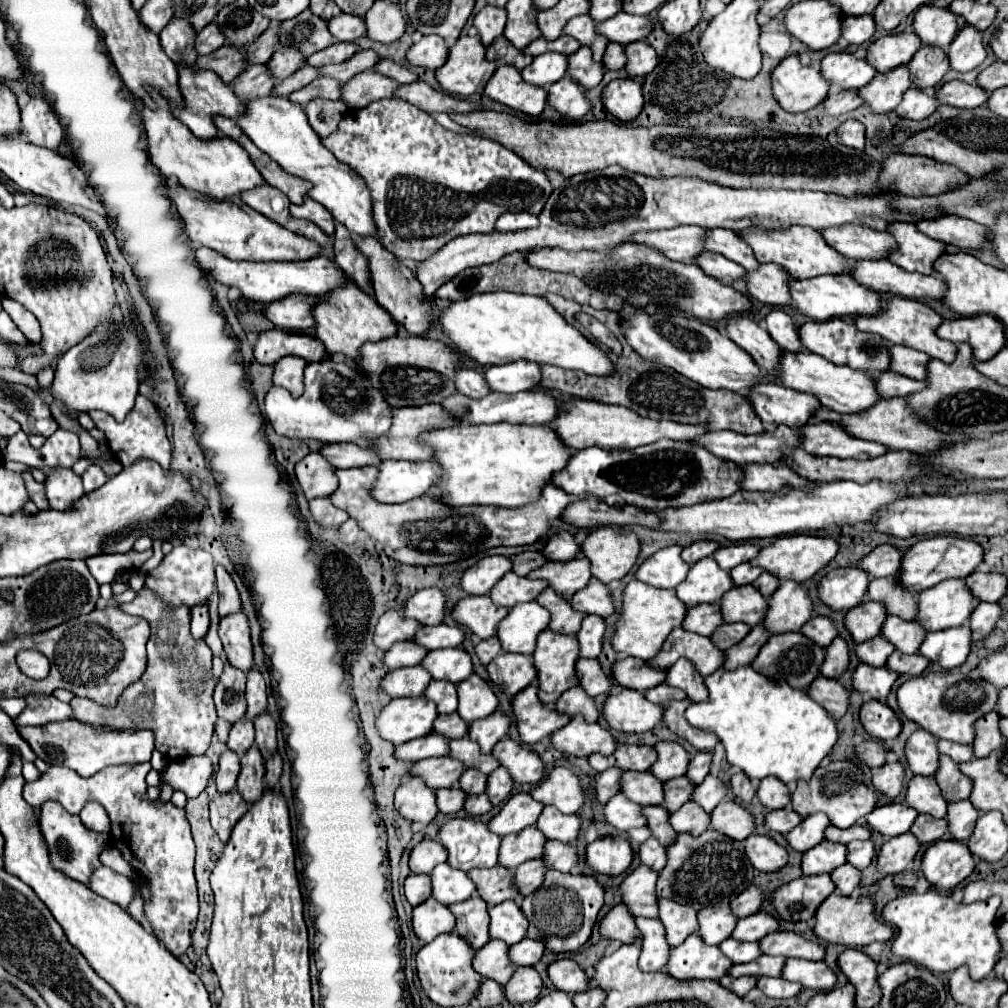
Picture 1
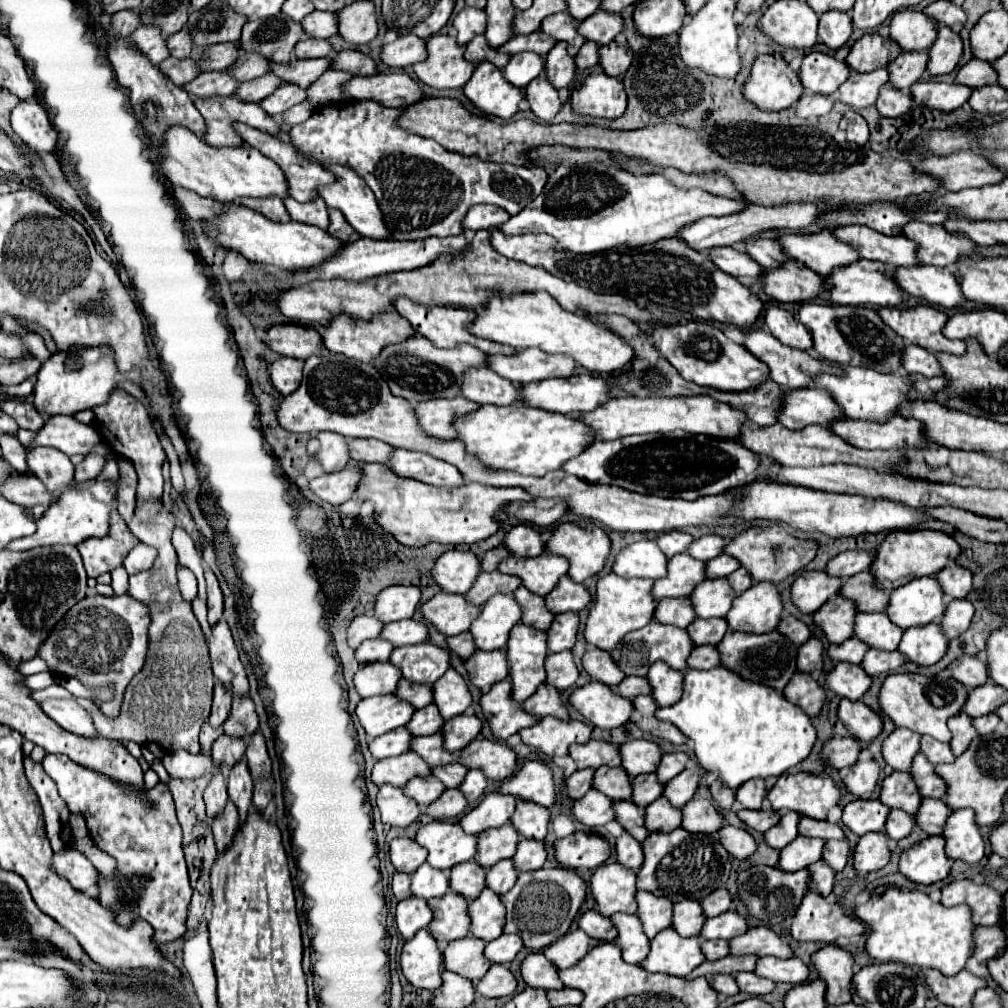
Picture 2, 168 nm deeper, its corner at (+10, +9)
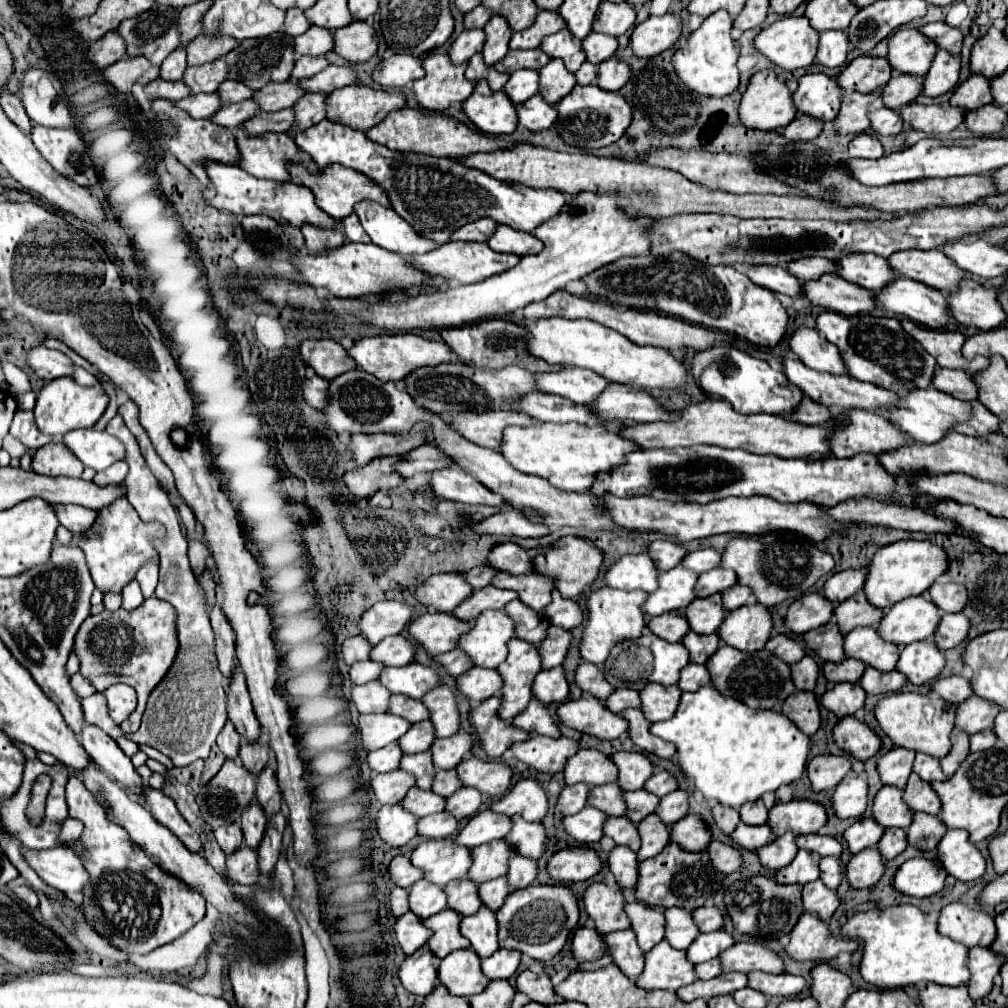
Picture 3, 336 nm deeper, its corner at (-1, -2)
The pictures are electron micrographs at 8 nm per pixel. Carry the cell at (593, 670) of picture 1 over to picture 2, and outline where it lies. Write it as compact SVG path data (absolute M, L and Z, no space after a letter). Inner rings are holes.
M569 650L559 654L549 654L545 660L547 684L553 684L557 690L567 690L579 680L579 670Z

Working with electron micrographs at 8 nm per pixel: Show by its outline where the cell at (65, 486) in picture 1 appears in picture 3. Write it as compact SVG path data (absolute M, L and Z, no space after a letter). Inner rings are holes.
M62 441L48 443L34 451L32 455L32 471L38 475L50 475L50 477L80 477L82 475L82 461L74 457L70 449Z

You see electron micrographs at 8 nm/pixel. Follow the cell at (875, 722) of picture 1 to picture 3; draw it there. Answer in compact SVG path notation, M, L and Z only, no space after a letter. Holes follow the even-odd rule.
M854 717L840 719L832 729L832 735L842 751L850 753L860 761L874 757L880 749L878 735L864 721L858 721Z

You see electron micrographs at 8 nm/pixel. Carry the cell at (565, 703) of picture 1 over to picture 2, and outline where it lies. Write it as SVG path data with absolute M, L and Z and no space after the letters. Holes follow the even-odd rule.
M543 684L531 698L527 698L523 708L537 716L557 716L561 720L569 720L569 708L561 700L561 692L549 684Z

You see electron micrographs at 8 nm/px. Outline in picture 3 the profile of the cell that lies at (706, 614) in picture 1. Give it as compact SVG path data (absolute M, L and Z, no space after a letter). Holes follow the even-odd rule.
M676 611L676 613L664 613L660 617L650 617L648 619L648 629L656 637L660 637L668 643L676 643L688 633L690 627L688 627L688 621L684 619L684 613Z

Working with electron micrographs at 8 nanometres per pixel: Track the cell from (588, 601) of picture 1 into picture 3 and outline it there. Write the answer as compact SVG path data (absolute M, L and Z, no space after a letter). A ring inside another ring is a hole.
M558 591L552 593L552 601L550 605L544 609L544 615L546 619L556 625L556 627L562 627L562 629L574 629L582 623L584 619L584 613L582 609L578 607L576 601L572 599L564 599Z

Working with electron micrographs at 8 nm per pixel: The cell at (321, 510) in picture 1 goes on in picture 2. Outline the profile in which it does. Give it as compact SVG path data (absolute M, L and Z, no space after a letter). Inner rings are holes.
M347 466L341 472L323 474L319 478L313 478L309 482L309 486L317 498L321 498L323 502L337 508L345 500L353 498L359 478L361 478L361 470L357 466Z

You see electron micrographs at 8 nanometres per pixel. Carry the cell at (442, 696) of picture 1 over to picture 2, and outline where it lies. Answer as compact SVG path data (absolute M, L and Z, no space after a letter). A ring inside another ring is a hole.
M401 680L395 692L399 698L411 702L417 708L425 708L433 702L433 688L431 686L421 686L417 682L409 682L409 680Z

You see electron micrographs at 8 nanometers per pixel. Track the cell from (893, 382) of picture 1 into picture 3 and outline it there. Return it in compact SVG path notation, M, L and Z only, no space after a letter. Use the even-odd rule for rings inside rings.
M972 401L974 403L974 411L972 411L972 421L966 425L960 425L958 431L960 433L966 433L966 435L978 435L978 437L986 437L990 433L998 433L998 425L1000 421L996 421L996 417L992 413L988 413L978 401Z

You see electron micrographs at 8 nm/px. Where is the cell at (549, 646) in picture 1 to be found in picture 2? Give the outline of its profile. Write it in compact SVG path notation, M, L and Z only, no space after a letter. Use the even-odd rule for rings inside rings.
M519 624L511 630L507 642L507 660L511 668L513 698L521 704L535 690L547 682L545 658L549 656L547 638L543 630L533 630L531 626Z

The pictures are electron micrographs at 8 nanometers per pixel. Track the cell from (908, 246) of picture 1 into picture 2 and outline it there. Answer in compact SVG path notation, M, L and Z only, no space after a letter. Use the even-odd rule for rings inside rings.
M909 222L903 236L917 244L917 262L929 266L951 266L961 254L975 254L975 244L963 236L947 234L943 226Z

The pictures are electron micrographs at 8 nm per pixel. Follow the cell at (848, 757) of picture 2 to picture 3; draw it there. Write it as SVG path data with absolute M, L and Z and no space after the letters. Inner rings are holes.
M820 755L808 761L806 771L808 771L812 791L818 793L818 791L834 789L844 779L844 775L850 771L850 761L848 757Z

